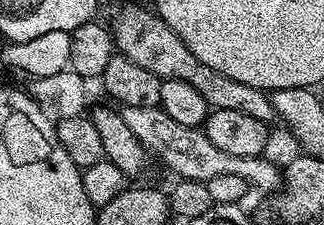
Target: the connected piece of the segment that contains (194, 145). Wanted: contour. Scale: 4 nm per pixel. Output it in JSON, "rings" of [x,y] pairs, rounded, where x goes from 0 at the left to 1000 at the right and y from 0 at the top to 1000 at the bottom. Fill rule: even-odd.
{"rings":[[[383,476],[370,489],[380,542],[392,547],[410,600],[423,604],[448,658],[478,702],[488,698],[549,791],[577,804],[630,804],[657,813],[667,787],[735,787],[769,822],[784,822],[812,853],[840,862],[867,836],[873,769],[849,724],[812,693],[753,698],[750,689],[701,689],[679,653],[664,653],[651,618],[617,569],[565,564],[565,547],[540,547],[528,511],[515,511],[494,476]]]}

